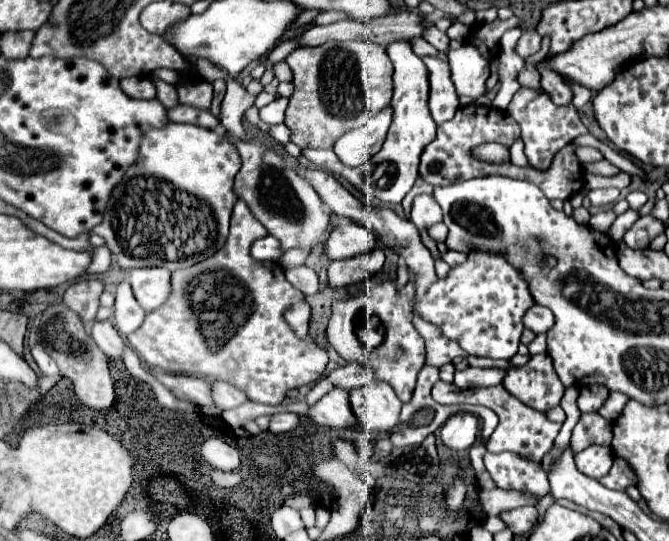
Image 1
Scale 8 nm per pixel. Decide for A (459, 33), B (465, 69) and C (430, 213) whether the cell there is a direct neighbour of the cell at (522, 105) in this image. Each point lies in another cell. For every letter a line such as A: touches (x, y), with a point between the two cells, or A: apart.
A: apart
B: apart
C: apart

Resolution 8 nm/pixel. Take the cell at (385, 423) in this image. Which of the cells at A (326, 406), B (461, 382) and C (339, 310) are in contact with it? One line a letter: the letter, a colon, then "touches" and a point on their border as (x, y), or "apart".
A: touches (351, 408)
B: apart
C: touches (392, 388)

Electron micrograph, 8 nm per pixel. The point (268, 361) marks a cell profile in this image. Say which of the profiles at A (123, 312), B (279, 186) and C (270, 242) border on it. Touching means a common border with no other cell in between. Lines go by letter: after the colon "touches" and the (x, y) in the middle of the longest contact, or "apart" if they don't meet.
A: touches (138, 327)
B: touches (253, 214)
C: touches (258, 259)

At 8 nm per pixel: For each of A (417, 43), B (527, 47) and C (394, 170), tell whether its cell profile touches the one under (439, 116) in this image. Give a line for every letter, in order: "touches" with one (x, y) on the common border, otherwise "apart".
A: touches (435, 56)
B: apart
C: touches (428, 92)

